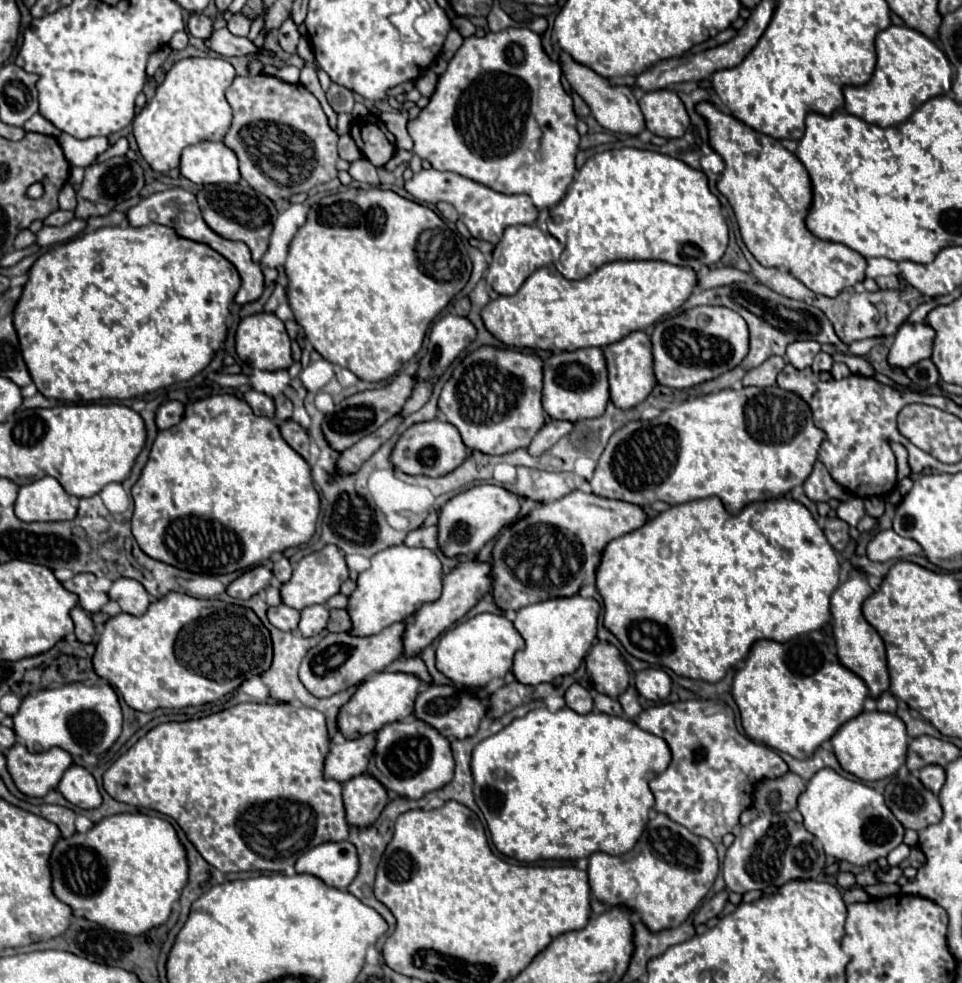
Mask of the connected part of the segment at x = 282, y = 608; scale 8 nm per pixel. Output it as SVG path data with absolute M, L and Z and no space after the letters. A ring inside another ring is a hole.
M279 605L279 607L269 607L267 617L281 631L295 631L301 615L299 615L297 609L291 609L287 605Z

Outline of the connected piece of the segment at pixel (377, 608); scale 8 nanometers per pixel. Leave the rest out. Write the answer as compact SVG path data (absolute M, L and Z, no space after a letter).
M393 545L371 557L371 567L359 573L357 589L349 597L347 613L353 621L353 635L369 637L381 629L413 615L423 603L433 603L441 593L441 561L431 549Z

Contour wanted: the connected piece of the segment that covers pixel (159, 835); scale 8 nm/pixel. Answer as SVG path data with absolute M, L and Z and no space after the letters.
M141 813L111 815L87 833L59 839L49 865L57 899L73 911L81 909L89 921L101 927L129 935L163 925L187 885L187 851L175 827L167 819Z

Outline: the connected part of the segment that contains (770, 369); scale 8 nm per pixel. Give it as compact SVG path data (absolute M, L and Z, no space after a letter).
M769 357L763 365L747 371L747 375L743 377L743 385L745 387L771 387L777 381L777 375L781 373L781 369L785 367L785 359L783 357Z

